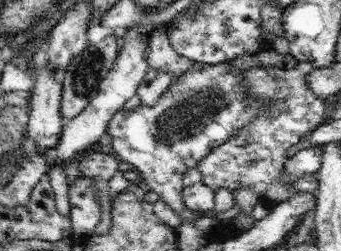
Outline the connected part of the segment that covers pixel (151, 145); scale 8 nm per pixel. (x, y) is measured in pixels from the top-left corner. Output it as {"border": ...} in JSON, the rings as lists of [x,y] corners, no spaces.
{"border":[[[244,53],[235,59],[219,62],[218,64],[206,64],[197,62],[186,72],[183,72],[161,94],[152,106],[138,105],[133,111],[120,109],[115,112],[108,121],[107,133],[112,138],[109,150],[124,162],[135,166],[138,173],[146,180],[149,190],[159,194],[159,198],[181,217],[182,220],[198,220],[202,215],[186,211],[184,205],[182,178],[186,172],[192,170],[202,158],[208,156],[212,148],[222,146],[232,140],[250,120],[254,120],[258,114],[266,110],[266,103],[246,94],[248,83],[244,79],[244,72],[252,66],[260,66],[254,53]]]}

